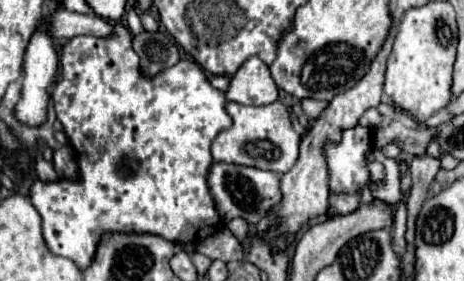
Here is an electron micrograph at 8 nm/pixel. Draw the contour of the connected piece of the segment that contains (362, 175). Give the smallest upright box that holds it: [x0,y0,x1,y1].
[323,123,373,193]

